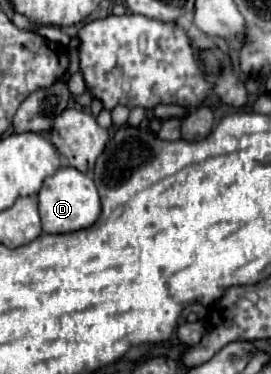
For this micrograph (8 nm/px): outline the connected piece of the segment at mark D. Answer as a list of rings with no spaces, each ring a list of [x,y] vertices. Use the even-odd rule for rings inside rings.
[[[62,167],[54,175],[44,179],[44,185],[38,193],[38,209],[44,233],[72,233],[78,229],[86,229],[100,215],[98,189],[90,175],[74,167]]]

